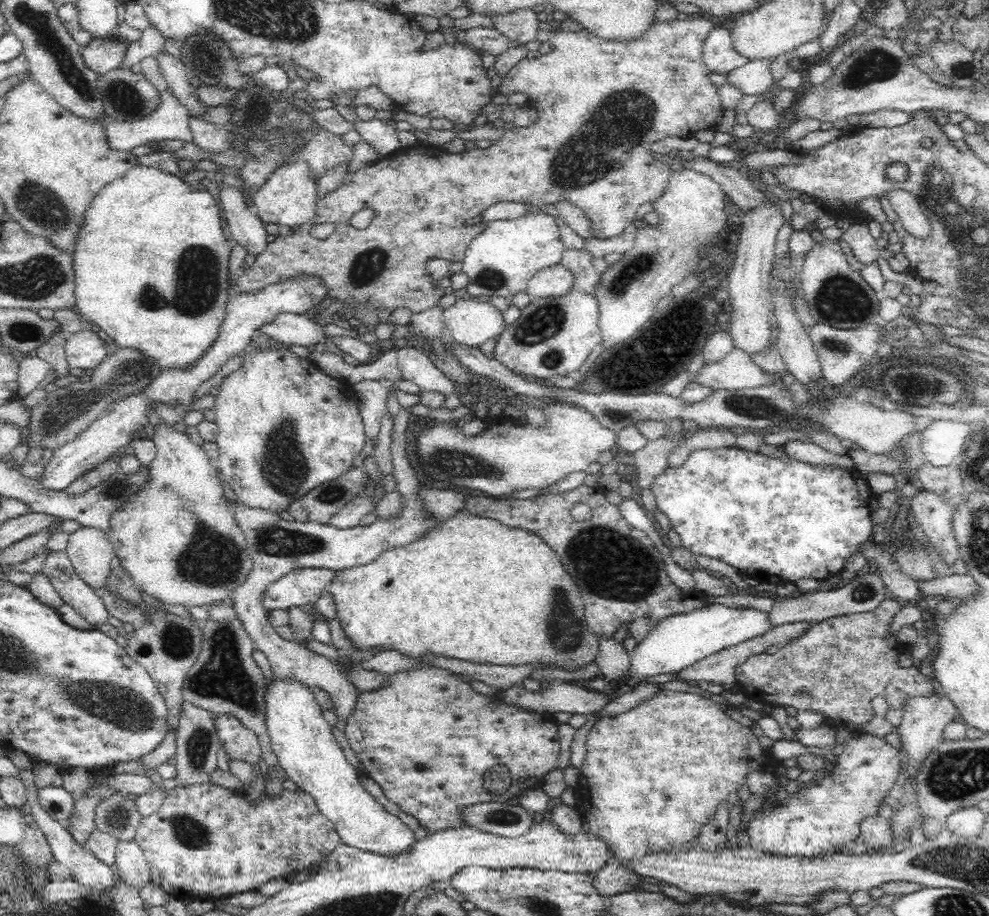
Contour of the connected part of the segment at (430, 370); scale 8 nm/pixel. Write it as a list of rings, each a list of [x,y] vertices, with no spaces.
[[[405,346],[395,349],[394,353],[404,380],[414,382],[421,390],[444,393],[446,408],[453,410],[455,414],[461,410],[460,398],[455,390],[456,383],[433,363],[426,352]]]

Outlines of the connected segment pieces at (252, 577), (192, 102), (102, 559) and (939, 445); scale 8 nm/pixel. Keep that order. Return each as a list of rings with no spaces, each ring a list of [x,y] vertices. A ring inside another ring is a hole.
[[[399,406],[393,418],[390,444],[393,475],[396,489],[408,497],[408,510],[396,522],[375,522],[370,526],[342,529],[331,523],[319,524],[317,521],[284,520],[273,511],[246,505],[240,497],[234,498],[234,500],[232,500],[232,496],[225,497],[223,492],[224,505],[227,512],[232,515],[234,523],[244,534],[253,563],[246,581],[242,585],[236,586],[232,594],[228,596],[232,602],[232,608],[236,616],[246,626],[246,631],[252,638],[255,648],[260,649],[267,656],[271,670],[277,680],[290,683],[290,685],[298,684],[311,689],[324,689],[328,692],[332,699],[331,710],[336,714],[337,725],[340,728],[346,726],[348,717],[355,708],[358,691],[346,681],[346,677],[342,673],[336,670],[337,663],[328,661],[318,653],[299,648],[292,641],[283,640],[273,630],[268,622],[264,605],[260,601],[260,592],[266,588],[266,585],[286,576],[288,572],[298,570],[298,568],[320,568],[336,571],[337,569],[369,564],[374,561],[375,557],[378,557],[378,552],[382,552],[382,548],[406,545],[415,540],[423,531],[435,526],[432,520],[426,520],[426,514],[422,510],[422,502],[418,500],[416,492],[423,486],[420,484],[405,450],[405,433],[408,432],[406,424],[408,424],[409,418],[413,418],[411,406],[407,408]]]
[[[167,51],[160,52],[160,54],[156,54],[156,56],[150,58],[153,58],[156,62],[166,85],[176,93],[176,97],[180,99],[180,102],[186,106],[192,116],[201,118],[200,115],[208,108],[201,106],[197,102],[182,62],[178,58],[174,58],[172,54],[168,54]]]
[[[81,528],[69,536],[65,554],[68,556],[76,575],[84,585],[92,589],[94,593],[100,593],[106,589],[112,574],[111,559],[115,555],[113,545],[109,538],[94,528]]]
[[[936,422],[934,426],[925,428],[922,435],[922,448],[928,462],[936,468],[954,462],[954,458],[960,456],[962,452],[966,434],[968,434],[966,426],[954,422]]]

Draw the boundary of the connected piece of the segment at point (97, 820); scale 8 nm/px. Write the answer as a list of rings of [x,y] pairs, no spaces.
[[[110,791],[98,800],[94,810],[94,828],[117,841],[134,841],[142,815],[136,801],[120,791]]]

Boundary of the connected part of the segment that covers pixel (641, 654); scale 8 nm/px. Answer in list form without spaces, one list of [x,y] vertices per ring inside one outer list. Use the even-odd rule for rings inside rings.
[[[710,603],[700,610],[662,621],[658,628],[629,654],[630,674],[639,680],[639,677],[647,675],[680,670],[711,655],[716,650],[766,636],[774,628],[778,628],[778,624],[775,624],[775,620],[771,618],[771,611],[766,612],[752,607],[741,608],[741,606],[730,608],[724,604]]]

